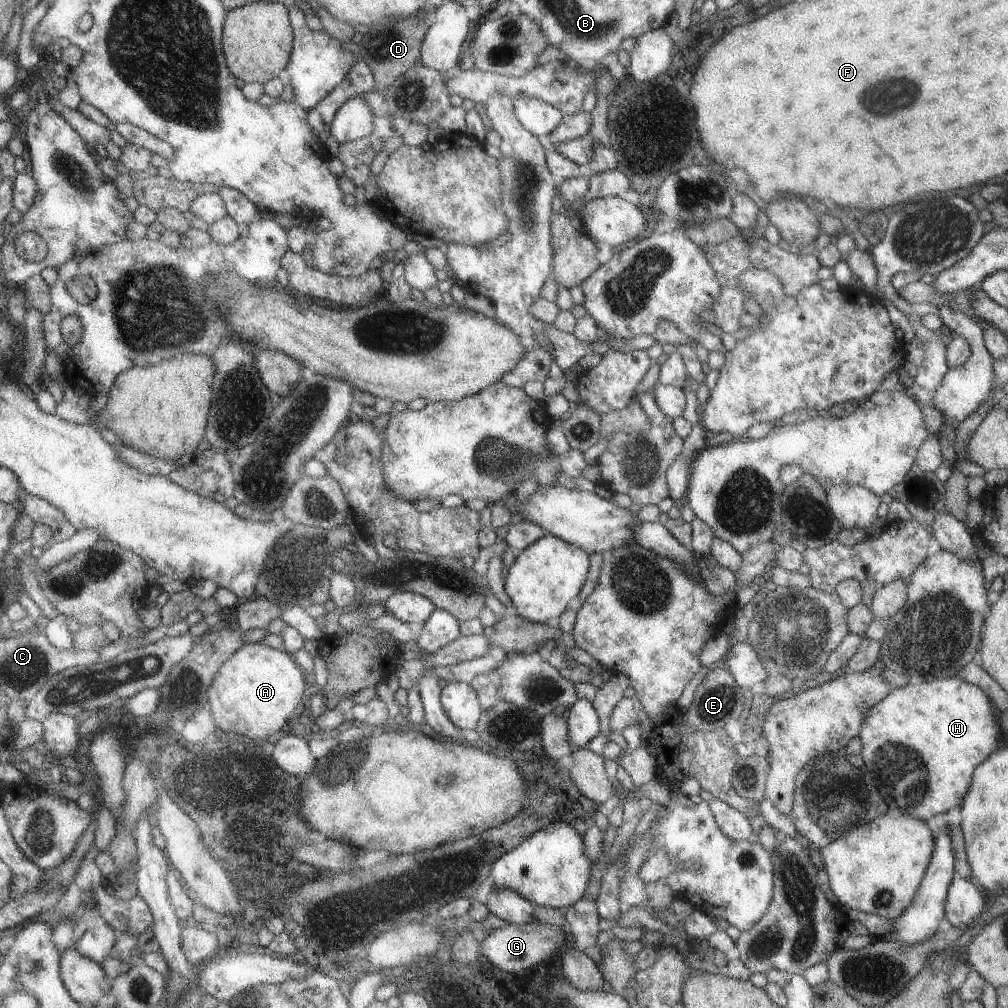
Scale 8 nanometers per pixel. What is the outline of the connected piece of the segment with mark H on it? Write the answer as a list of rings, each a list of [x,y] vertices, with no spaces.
[[[952,676],[944,679],[931,679],[930,681],[912,685],[907,683],[899,688],[890,690],[887,696],[884,696],[877,704],[874,704],[865,713],[858,730],[858,737],[861,742],[861,750],[859,756],[863,758],[863,763],[867,772],[871,774],[877,792],[881,794],[883,802],[891,808],[909,815],[910,817],[925,821],[931,816],[940,812],[945,812],[949,808],[961,804],[962,798],[967,792],[969,783],[971,782],[972,772],[975,767],[981,764],[993,751],[997,748],[997,736],[1001,733],[1001,726],[997,723],[997,716],[989,697],[977,686]]]

